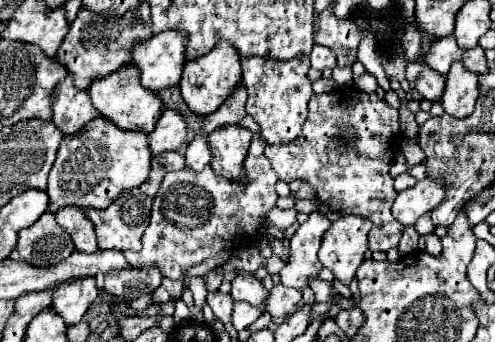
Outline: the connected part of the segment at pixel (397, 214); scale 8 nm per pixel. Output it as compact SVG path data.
M426 176L424 180L418 180L412 188L396 196L392 212L396 220L400 220L404 226L410 226L424 212L434 210L442 200L444 200L444 180L432 180L430 176Z

